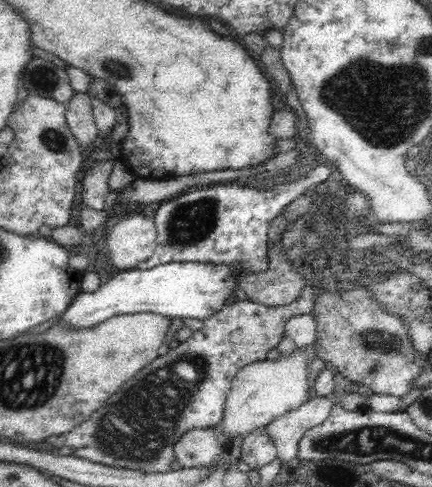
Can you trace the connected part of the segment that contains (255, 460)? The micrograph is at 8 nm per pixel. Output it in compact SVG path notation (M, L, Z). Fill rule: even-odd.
M254 429L243 436L240 458L242 467L248 470L257 469L274 462L276 457L276 445L272 443L268 433Z

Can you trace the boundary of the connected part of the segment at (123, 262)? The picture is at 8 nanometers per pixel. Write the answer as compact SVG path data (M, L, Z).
M134 214L115 224L106 236L111 263L121 271L136 269L153 255L157 230L151 218Z

